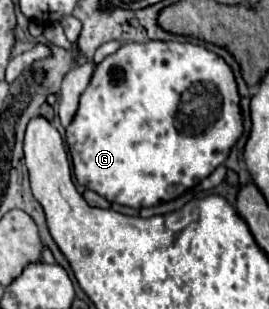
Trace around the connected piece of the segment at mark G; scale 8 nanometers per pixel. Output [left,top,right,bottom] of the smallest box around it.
[65,40,243,210]

